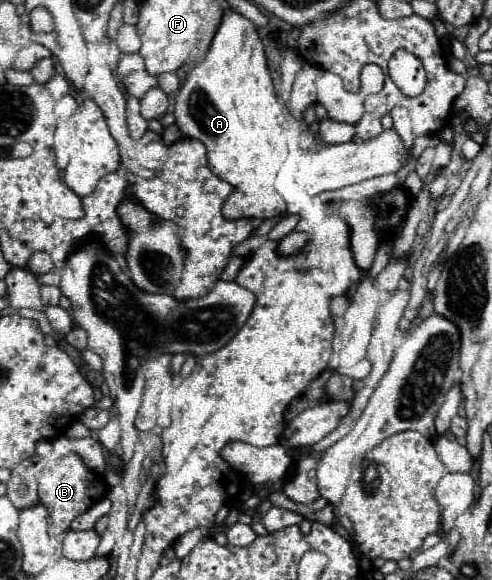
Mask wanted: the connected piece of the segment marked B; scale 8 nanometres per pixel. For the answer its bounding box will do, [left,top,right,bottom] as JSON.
[38,455,94,531]

